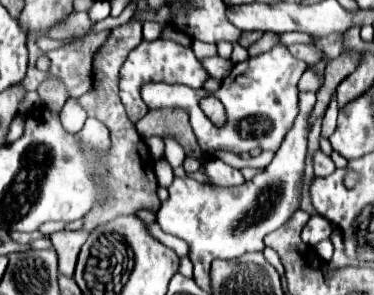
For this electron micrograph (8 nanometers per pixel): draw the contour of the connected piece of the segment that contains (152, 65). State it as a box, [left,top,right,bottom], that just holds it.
[120,40,208,122]

